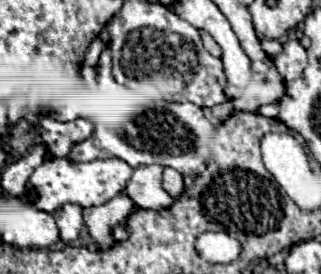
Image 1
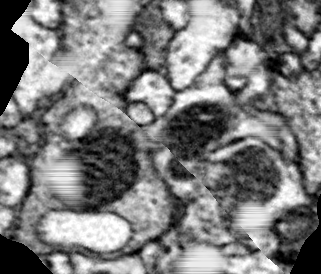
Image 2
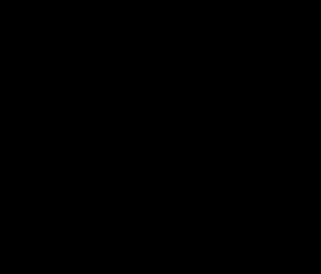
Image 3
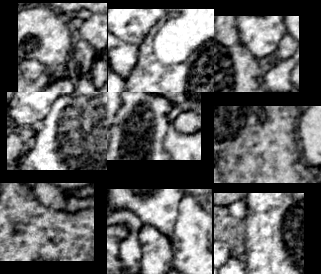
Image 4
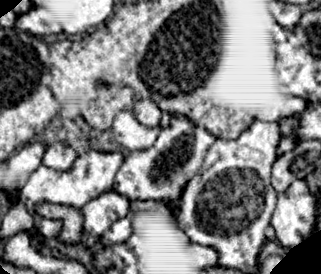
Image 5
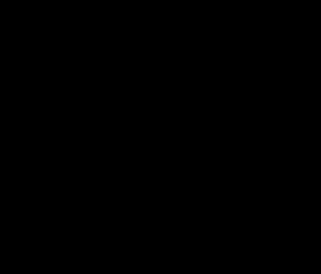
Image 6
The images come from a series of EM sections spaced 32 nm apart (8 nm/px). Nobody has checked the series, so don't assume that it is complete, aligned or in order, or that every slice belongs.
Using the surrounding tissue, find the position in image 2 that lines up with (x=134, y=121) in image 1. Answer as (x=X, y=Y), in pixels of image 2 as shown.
(x=210, y=124)

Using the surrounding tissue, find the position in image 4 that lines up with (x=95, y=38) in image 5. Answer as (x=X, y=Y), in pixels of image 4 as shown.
(x=291, y=146)

